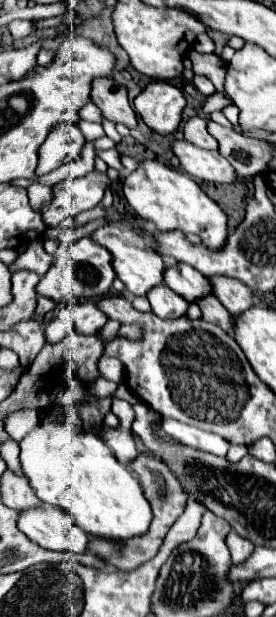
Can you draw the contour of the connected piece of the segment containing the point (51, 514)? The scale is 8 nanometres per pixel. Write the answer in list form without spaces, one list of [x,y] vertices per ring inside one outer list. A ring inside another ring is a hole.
[[[44,505],[20,513],[18,529],[36,545],[50,551],[70,551],[74,555],[88,551],[88,535],[82,533],[70,515],[58,507]]]

